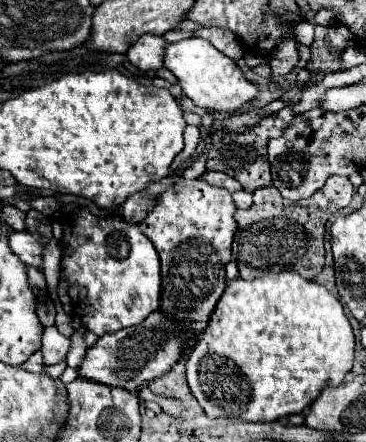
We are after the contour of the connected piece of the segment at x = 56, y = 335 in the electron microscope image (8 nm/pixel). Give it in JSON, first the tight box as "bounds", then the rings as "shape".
{"bounds":[41,327,71,365],"shape":[[[45,327],[43,345],[41,345],[45,365],[55,365],[59,361],[65,361],[69,349],[71,349],[69,337],[63,337],[55,327]]]}

